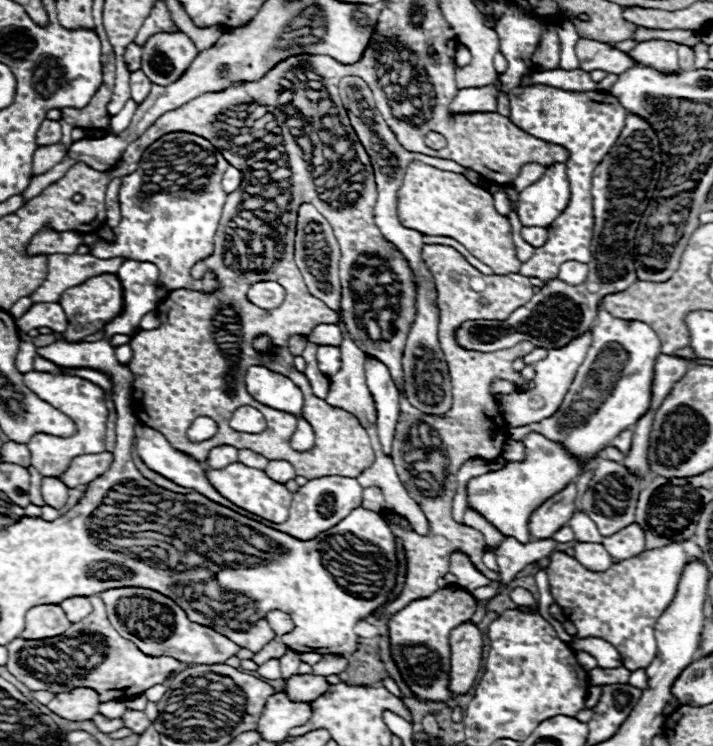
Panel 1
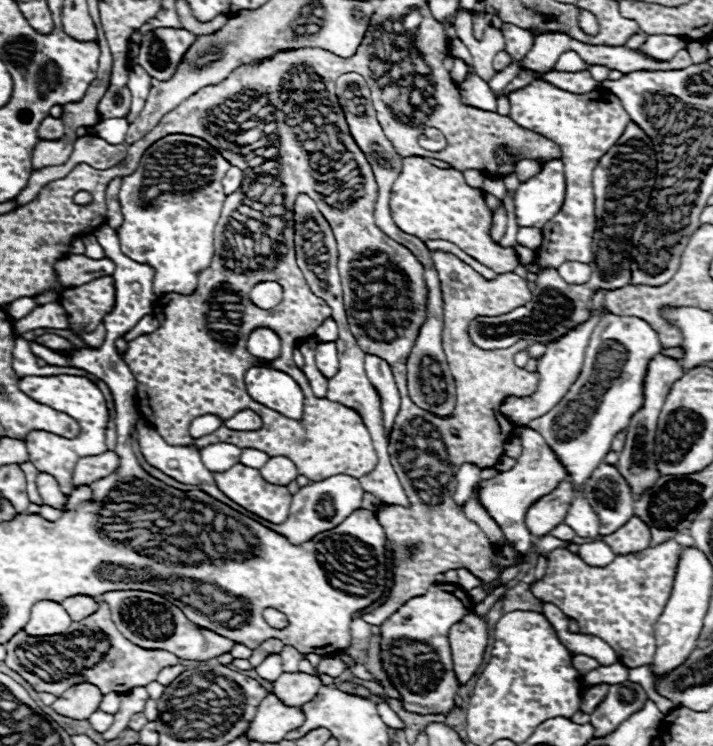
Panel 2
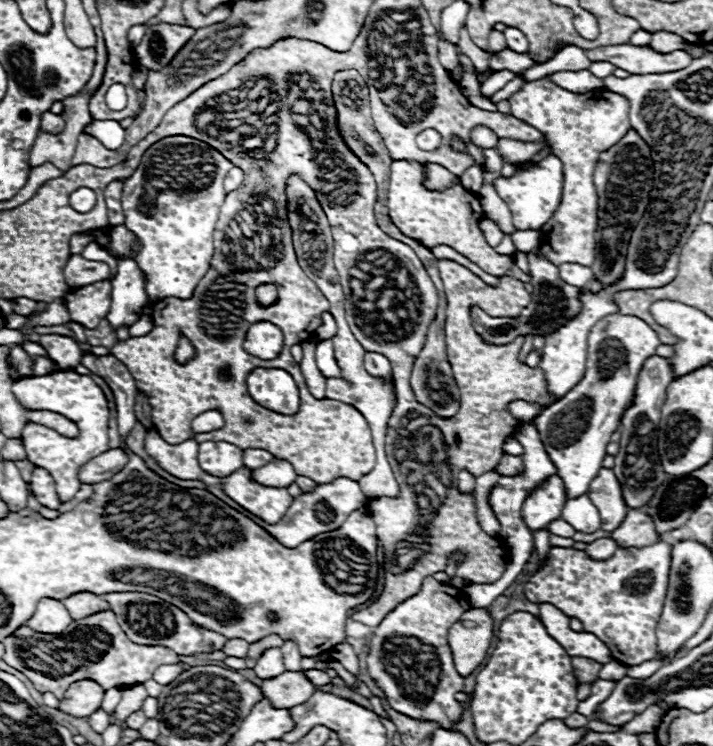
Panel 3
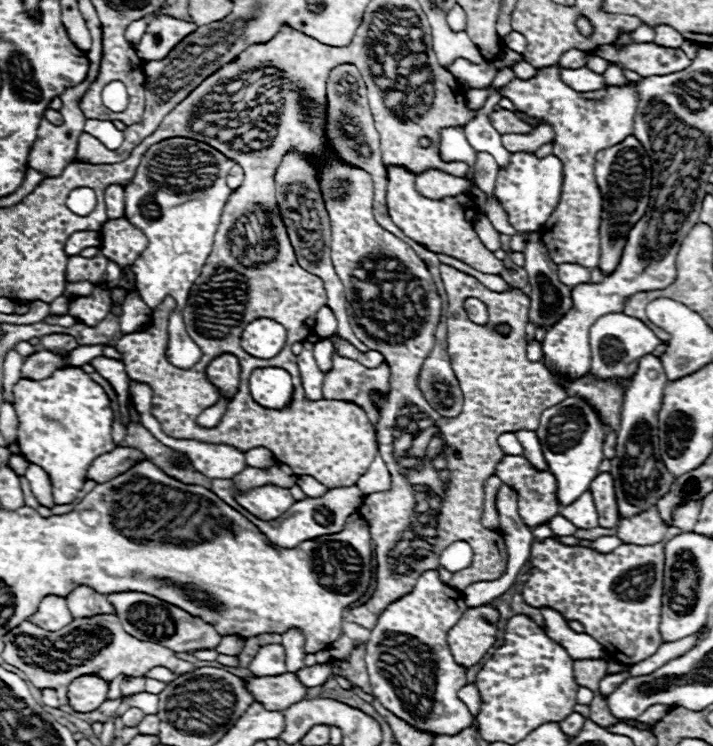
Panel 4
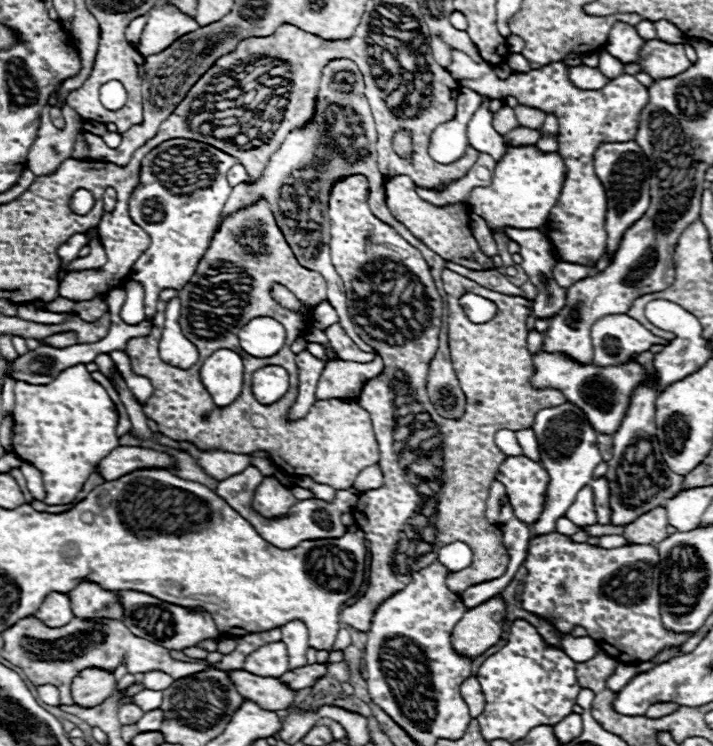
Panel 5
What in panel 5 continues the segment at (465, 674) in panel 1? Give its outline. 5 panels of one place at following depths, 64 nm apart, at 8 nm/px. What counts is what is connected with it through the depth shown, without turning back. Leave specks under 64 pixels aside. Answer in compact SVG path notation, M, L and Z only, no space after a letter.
M502 596L486 600L486 604L480 604L476 608L470 608L454 628L454 650L474 660L502 638L504 618L506 604Z

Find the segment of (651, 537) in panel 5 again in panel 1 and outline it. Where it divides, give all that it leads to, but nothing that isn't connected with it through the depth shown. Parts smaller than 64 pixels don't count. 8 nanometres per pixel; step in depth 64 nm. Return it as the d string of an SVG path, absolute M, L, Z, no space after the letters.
M630 524L626 528L622 528L622 532L616 532L614 536L606 536L602 540L602 544L606 546L606 550L610 550L610 556L614 562L626 560L630 556L636 556L640 552L646 550L646 538L644 538L644 530L640 524Z

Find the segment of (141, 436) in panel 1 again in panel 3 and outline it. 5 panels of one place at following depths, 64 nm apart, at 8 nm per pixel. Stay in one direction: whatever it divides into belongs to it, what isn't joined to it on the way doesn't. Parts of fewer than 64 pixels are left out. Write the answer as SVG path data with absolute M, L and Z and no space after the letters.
M148 432L146 438L146 452L150 456L156 458L156 462L170 474L178 476L178 478L186 478L186 480L202 480L206 482L206 490L212 492L214 496L218 496L220 500L228 500L232 502L226 492L222 490L220 478L214 478L206 472L202 472L202 468L198 466L198 444L194 440L182 442L182 444L168 444L164 442L156 432Z

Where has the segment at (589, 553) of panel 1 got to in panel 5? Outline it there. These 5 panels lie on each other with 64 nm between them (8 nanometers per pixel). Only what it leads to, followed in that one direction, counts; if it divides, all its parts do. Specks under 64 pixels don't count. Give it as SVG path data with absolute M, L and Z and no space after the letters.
M612 534L612 536L602 536L600 538L600 548L618 548L618 546L626 546L626 538L624 536L618 536L618 534Z

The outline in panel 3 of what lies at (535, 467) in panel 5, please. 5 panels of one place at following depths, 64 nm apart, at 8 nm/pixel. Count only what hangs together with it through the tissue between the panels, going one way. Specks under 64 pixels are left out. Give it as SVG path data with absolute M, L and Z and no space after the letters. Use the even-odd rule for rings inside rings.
M504 454L502 460L496 466L496 472L500 476L516 476L516 474L522 474L522 470L524 470L522 458L516 458L516 456L510 456L510 454ZM550 476L546 484L542 484L526 498L526 504L522 504L522 518L530 530L542 530L552 520L560 518L564 504L564 484L558 476Z

